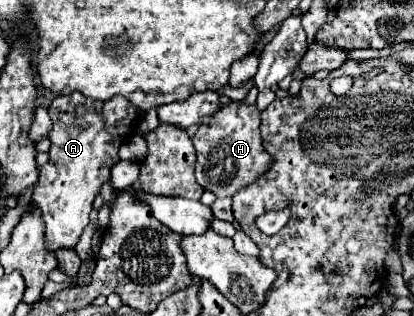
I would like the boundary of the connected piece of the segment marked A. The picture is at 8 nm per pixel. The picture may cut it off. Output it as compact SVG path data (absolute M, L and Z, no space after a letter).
M81 93L55 97L49 105L53 129L49 131L49 163L41 167L39 181L33 191L31 207L41 211L45 221L45 245L51 253L57 249L73 249L89 223L93 199L99 187L109 179L111 167L119 161L119 145L133 131L139 111L123 97L95 101Z

